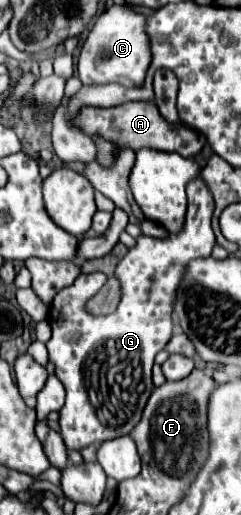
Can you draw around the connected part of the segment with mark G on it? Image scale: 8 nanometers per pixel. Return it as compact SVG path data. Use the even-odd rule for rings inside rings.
M202 178L186 186L188 212L180 234L168 238L140 236L136 246L118 262L114 276L122 282L122 302L114 314L94 316L86 312L86 302L98 294L108 276L102 272L80 274L76 282L52 300L48 320L52 338L46 344L54 372L66 388L66 404L60 410L60 434L66 448L102 444L106 440L130 434L142 416L148 396L154 390L152 364L154 356L164 350L172 338L172 312L176 292L186 276L186 266L194 258L208 258L214 248L210 218L214 212L212 196Z

